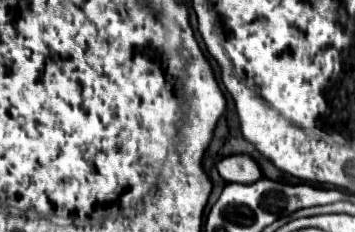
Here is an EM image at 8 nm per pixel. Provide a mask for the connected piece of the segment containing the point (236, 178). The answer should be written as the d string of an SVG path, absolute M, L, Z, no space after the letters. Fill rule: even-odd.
M230 155L216 163L220 177L226 183L254 183L262 177L262 171L248 155Z

